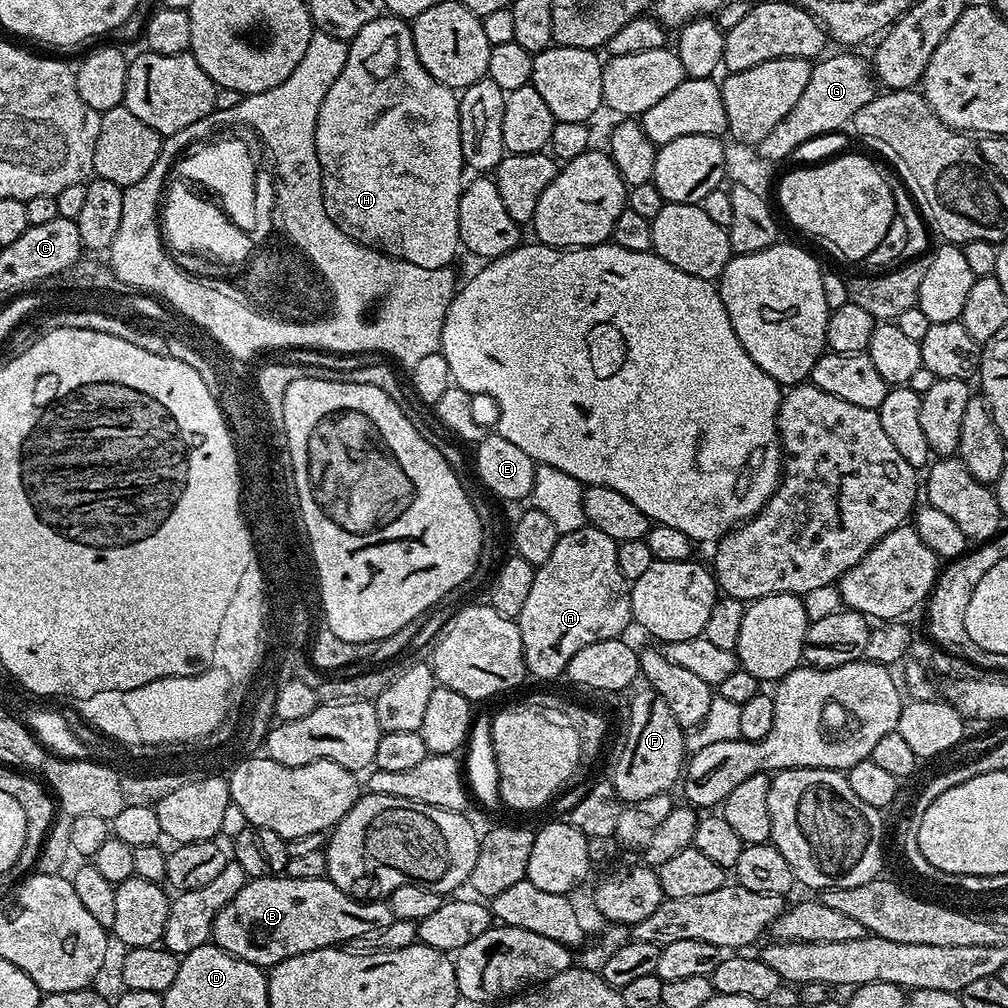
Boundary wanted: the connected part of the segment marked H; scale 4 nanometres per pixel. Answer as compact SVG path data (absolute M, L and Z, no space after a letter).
M385 14L374 22L366 22L362 30L348 44L346 66L342 66L342 74L334 78L334 86L326 90L326 98L322 98L322 106L318 110L318 122L314 130L314 146L320 163L320 173L324 179L324 205L326 214L350 237L359 244L367 244L398 260L405 260L414 266L422 266L426 270L447 268L453 262L456 251L461 251L460 231L458 230L458 202L466 183L466 165L462 158L462 142L458 130L458 110L460 101L453 89L438 82L418 62L418 50L414 50L412 29L407 19Z

